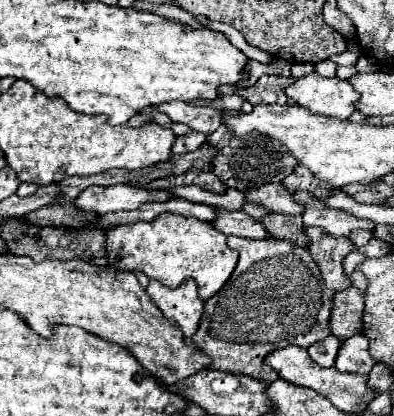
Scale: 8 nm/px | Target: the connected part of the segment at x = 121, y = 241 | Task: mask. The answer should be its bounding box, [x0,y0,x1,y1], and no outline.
[108,214,238,300]

